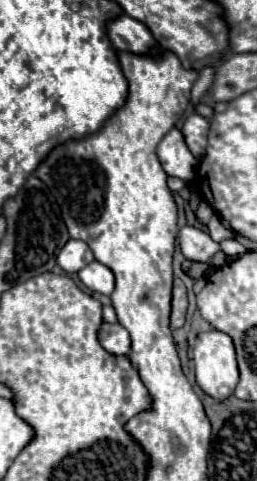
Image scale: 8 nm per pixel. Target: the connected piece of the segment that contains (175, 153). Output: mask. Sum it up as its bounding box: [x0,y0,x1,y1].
[157,129,197,181]

